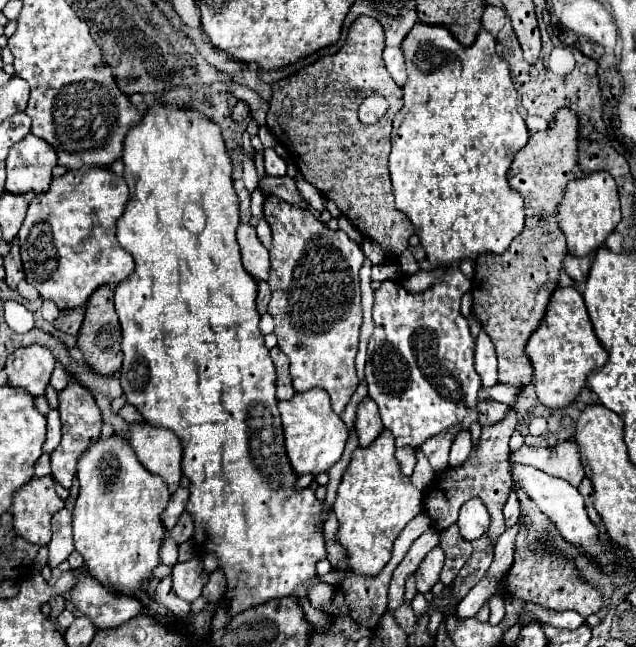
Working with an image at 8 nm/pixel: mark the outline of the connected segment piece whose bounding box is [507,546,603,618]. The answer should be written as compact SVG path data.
M533 546L531 548L521 548L515 550L515 558L513 558L513 566L509 570L509 594L515 594L517 598L523 598L527 602L535 602L541 604L545 608L551 610L575 610L579 612L583 618L587 618L589 614L595 614L601 608L601 594L587 582L583 582L575 568L563 560L563 558L555 558L555 556L541 556Z

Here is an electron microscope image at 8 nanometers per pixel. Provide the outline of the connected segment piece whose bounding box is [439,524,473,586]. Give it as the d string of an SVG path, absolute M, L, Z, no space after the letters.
M455 524L439 532L439 546L445 552L445 564L443 564L443 570L441 570L441 582L447 586L447 584L453 582L453 578L457 576L461 566L467 562L467 558L471 556L473 548L465 538L461 538L461 534L459 534Z

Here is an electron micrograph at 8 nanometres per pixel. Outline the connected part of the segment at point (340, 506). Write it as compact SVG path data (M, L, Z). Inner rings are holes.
M383 430L379 438L367 446L357 448L341 478L333 512L339 520L339 542L349 554L349 568L355 574L375 576L389 562L391 548L399 532L409 520L419 514L419 502L423 494L415 490L409 478L401 472L395 458L395 440L389 430Z

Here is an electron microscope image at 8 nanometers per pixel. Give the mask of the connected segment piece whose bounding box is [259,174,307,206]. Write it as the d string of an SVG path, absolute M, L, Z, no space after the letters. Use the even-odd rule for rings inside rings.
M265 174L263 178L259 178L259 190L267 196L277 196L285 202L299 202L301 206L307 206L307 202L301 198L301 194L295 188L295 180L289 176L269 176Z

